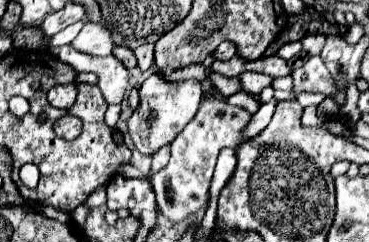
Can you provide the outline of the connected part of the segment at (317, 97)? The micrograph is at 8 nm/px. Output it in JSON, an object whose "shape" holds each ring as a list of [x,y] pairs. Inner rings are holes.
{"shape":[[[302,93],[298,95],[296,99],[302,103],[302,107],[308,107],[308,105],[320,105],[324,99],[328,99],[330,95],[320,95],[320,93]]]}

